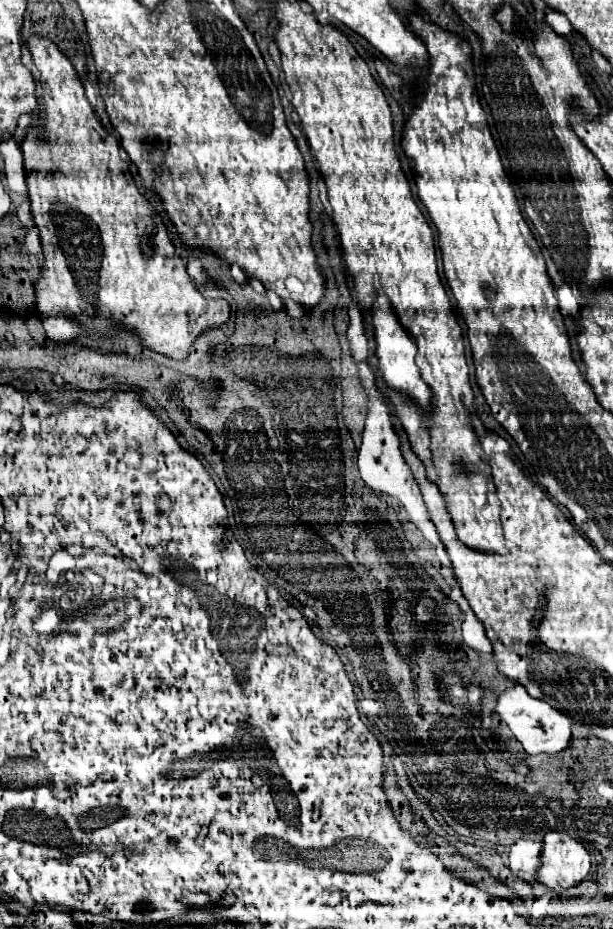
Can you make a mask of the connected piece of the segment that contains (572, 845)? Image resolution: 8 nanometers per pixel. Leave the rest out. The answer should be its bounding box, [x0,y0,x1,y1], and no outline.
[537,831,589,893]

